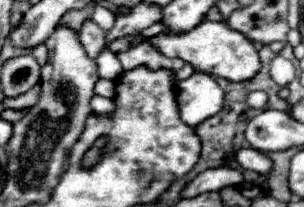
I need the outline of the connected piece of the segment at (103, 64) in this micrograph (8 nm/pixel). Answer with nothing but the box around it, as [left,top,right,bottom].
[96,48,124,80]

